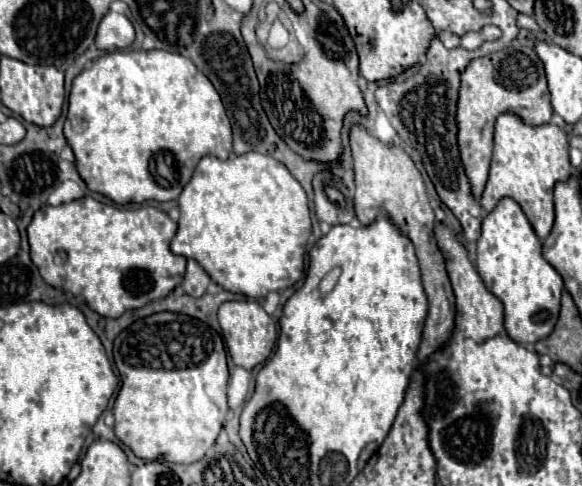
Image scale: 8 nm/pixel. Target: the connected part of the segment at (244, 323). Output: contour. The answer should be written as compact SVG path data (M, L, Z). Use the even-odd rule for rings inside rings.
M235 300L221 304L219 324L235 366L241 366L245 370L253 370L257 364L263 364L277 342L277 322L263 310L259 302L253 300Z

